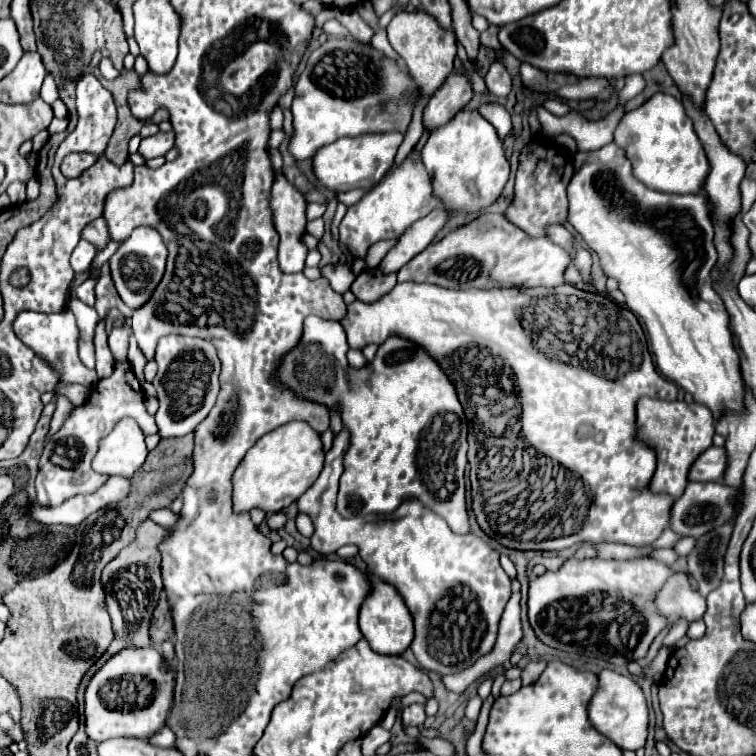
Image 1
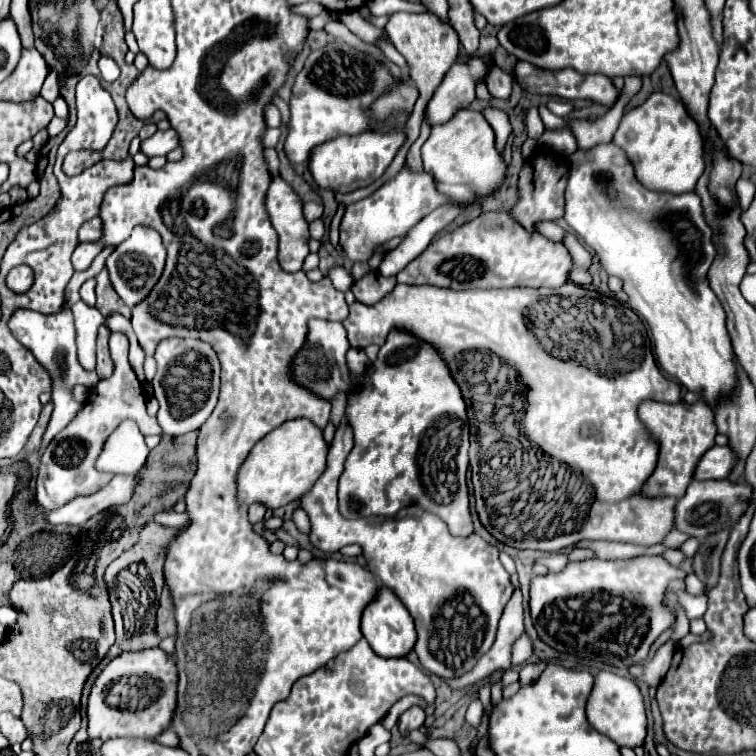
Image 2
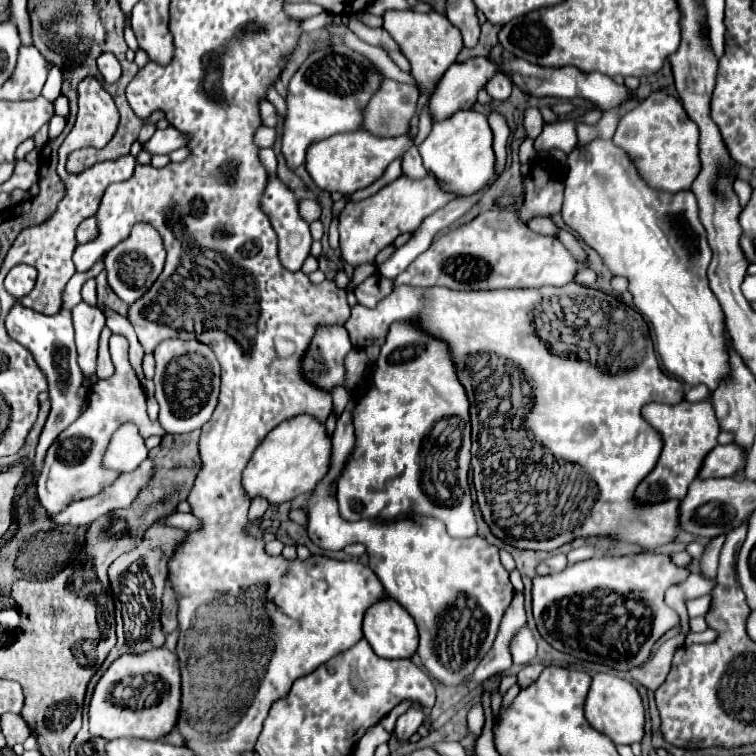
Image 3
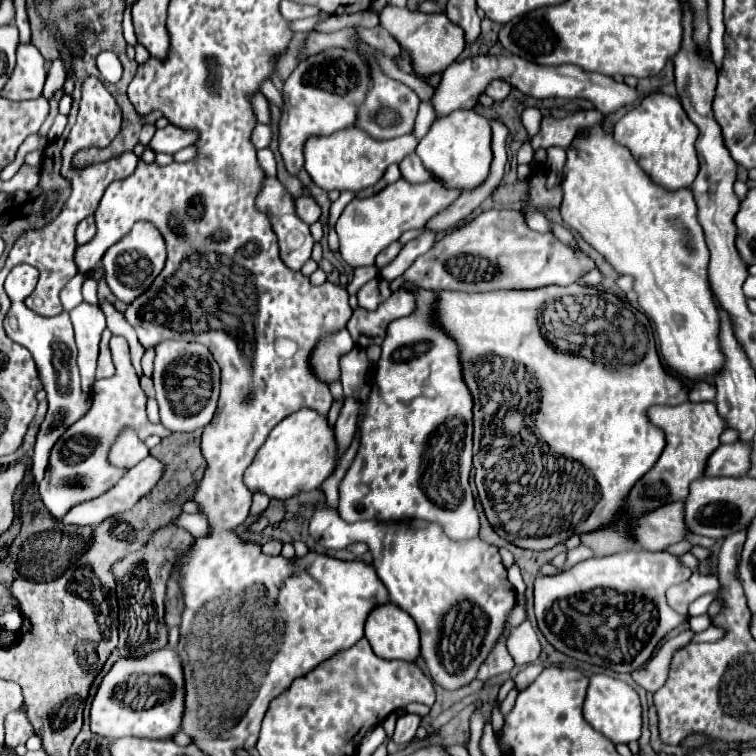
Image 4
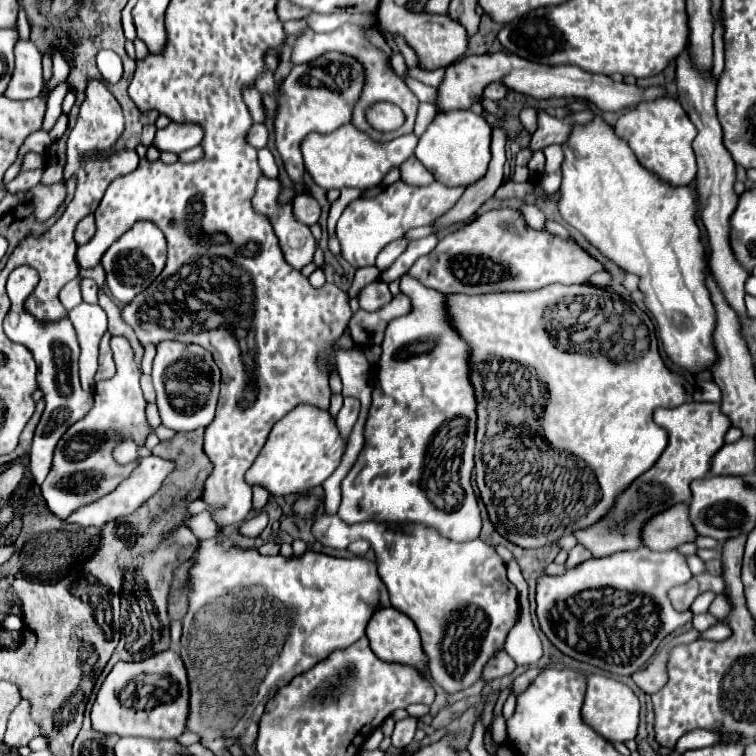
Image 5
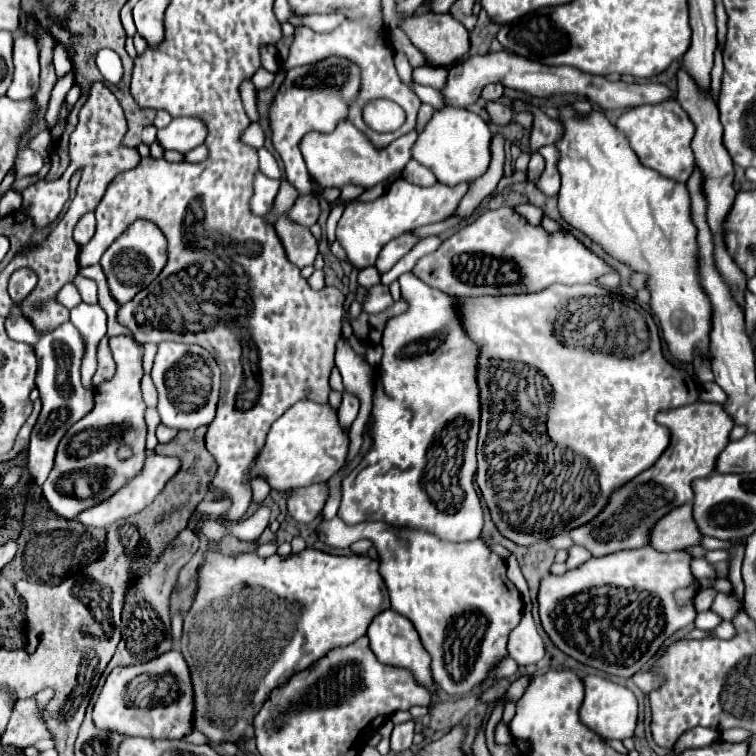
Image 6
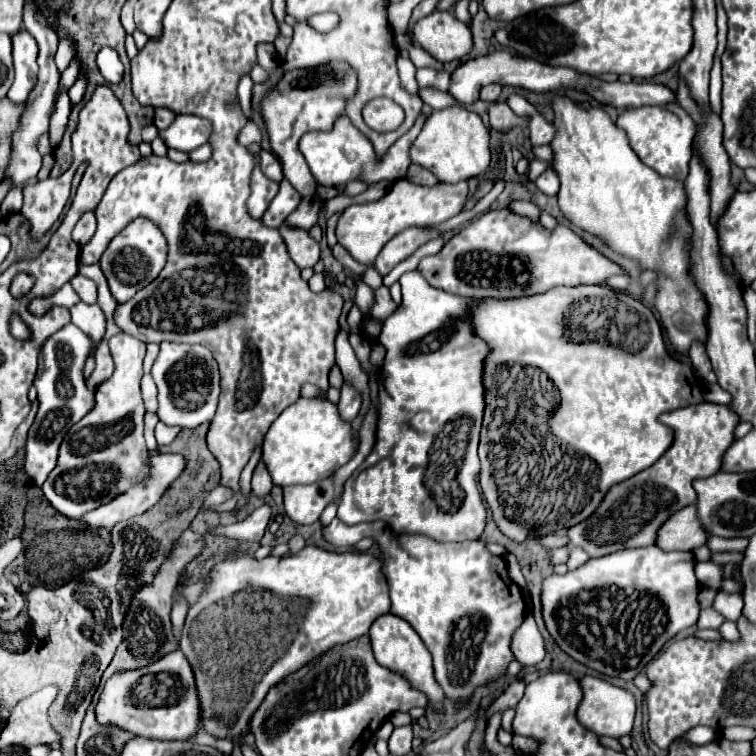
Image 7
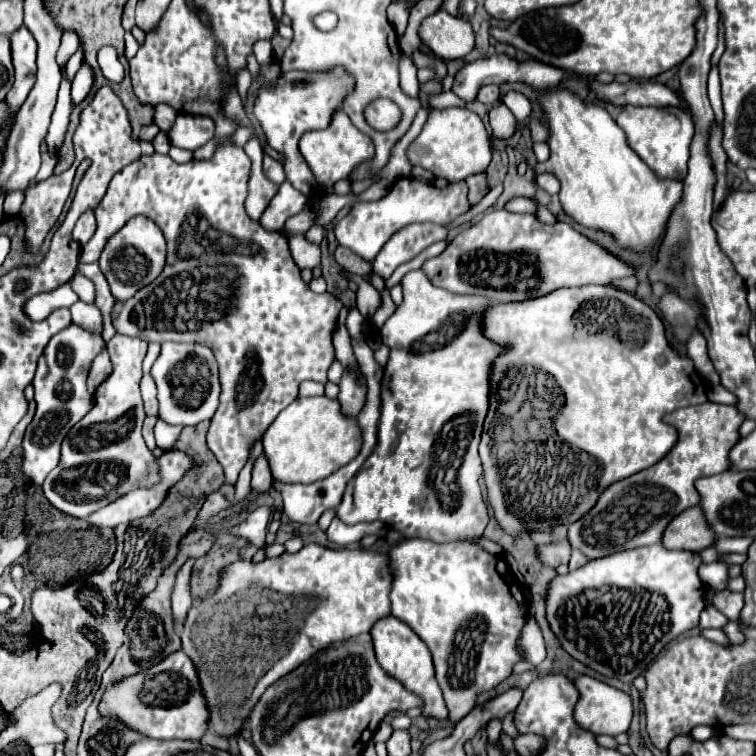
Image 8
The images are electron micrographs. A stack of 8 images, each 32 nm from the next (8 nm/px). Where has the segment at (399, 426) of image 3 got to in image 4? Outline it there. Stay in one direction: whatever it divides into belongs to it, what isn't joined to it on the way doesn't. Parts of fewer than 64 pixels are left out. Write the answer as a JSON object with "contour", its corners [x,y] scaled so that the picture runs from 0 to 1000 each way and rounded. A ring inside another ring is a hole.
{"contour":[[[537,370],[532,376],[534,384],[545,386],[550,392],[550,413],[545,413],[545,418],[521,423],[513,431],[511,447],[505,452],[505,471],[497,481],[497,503],[487,526],[487,534],[479,537],[476,542],[476,553],[474,553],[474,563],[476,563],[476,595],[463,616],[463,622],[458,624],[455,635],[450,638],[450,669],[447,669],[447,680],[452,688],[458,690],[476,690],[476,688],[505,688],[505,690],[532,690],[532,688],[566,688],[574,693],[582,693],[587,698],[587,706],[598,714],[619,714],[619,712],[630,712],[632,701],[635,701],[635,688],[632,688],[632,675],[630,675],[630,664],[622,648],[622,622],[624,622],[624,571],[627,571],[627,529],[624,529],[624,519],[614,505],[614,489],[611,489],[611,476],[608,476],[608,458],[593,447],[593,439],[579,429],[579,418],[577,418],[577,397],[579,392],[571,384],[561,384],[550,376],[545,376],[542,370]]]}

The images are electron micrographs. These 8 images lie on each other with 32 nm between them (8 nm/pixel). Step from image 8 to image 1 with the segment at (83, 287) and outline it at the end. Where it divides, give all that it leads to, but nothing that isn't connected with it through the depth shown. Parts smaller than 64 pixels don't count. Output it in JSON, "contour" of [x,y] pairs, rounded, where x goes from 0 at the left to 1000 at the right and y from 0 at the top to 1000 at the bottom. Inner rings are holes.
{"contour":[[[116,368],[108,378],[103,378],[103,381],[101,381],[103,394],[106,394],[108,399],[114,399],[116,405],[124,405],[124,378],[127,378],[127,370]]]}

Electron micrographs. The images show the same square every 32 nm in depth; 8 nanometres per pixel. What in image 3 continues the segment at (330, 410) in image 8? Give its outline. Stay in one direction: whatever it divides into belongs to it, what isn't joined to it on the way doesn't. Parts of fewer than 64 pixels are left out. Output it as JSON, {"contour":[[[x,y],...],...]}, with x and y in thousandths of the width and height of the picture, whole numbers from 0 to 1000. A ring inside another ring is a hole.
{"contour":[[[407,548],[386,550],[386,556],[368,561],[339,593],[333,608],[320,624],[320,643],[331,659],[349,656],[357,667],[384,664],[386,659],[418,646],[418,640],[434,627],[437,606],[439,577],[431,571],[431,563]]]}

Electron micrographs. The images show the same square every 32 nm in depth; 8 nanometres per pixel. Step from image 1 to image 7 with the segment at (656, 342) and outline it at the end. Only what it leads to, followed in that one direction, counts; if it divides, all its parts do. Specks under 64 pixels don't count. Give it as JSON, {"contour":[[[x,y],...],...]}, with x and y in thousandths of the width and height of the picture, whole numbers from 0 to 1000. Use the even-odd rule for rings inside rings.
{"contour":[[[735,124],[728,135],[728,143],[733,148],[733,183],[728,188],[733,209],[725,217],[721,213],[706,208],[700,216],[700,238],[708,241],[712,233],[717,230],[725,220],[733,222],[733,228],[741,235],[741,254],[738,254],[738,270],[743,283],[762,296],[770,304],[778,304],[794,315],[802,317],[804,325],[810,325],[815,333],[841,341],[849,347],[852,354],[857,357],[868,357],[870,360],[870,392],[868,392],[868,413],[870,421],[878,431],[878,437],[884,439],[884,447],[889,452],[889,458],[894,460],[894,468],[910,468],[913,455],[918,452],[918,447],[934,450],[934,399],[929,397],[926,386],[921,384],[918,373],[910,365],[910,315],[913,315],[913,304],[910,294],[905,291],[905,270],[907,270],[907,254],[905,254],[905,243],[899,238],[892,235],[876,235],[868,233],[868,228],[862,222],[857,222],[844,206],[841,201],[833,196],[825,172],[820,172],[804,153],[804,148],[796,140],[783,140],[783,143],[770,143],[762,132],[757,132],[754,127],[743,127]],[[889,299],[897,299],[897,307],[892,315],[886,315],[886,304]]]}

